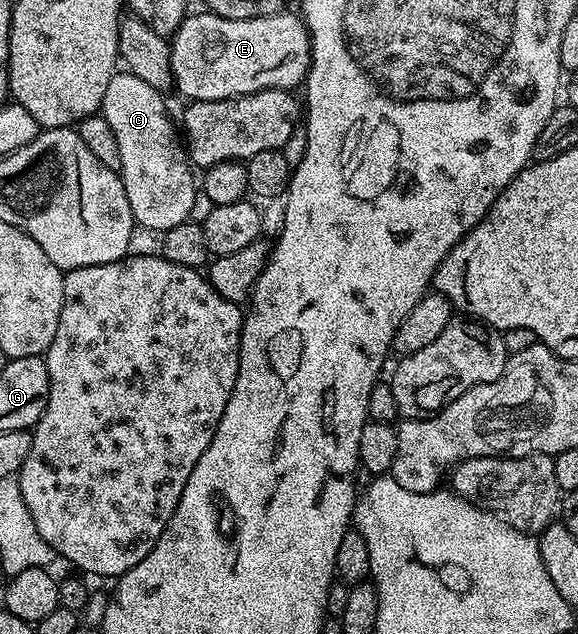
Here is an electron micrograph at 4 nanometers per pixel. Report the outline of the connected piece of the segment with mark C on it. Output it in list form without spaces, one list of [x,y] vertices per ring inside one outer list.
[[[116,73],[112,81],[108,81],[100,112],[108,125],[112,125],[116,145],[120,145],[120,174],[135,224],[157,233],[187,222],[193,216],[190,214],[194,211],[194,202],[200,199],[195,168],[162,99],[165,99],[163,92],[152,89],[152,85],[140,81],[140,77]]]

